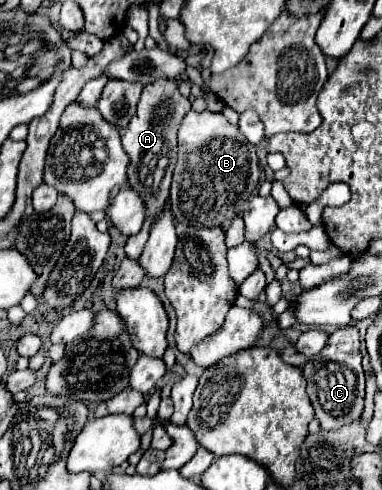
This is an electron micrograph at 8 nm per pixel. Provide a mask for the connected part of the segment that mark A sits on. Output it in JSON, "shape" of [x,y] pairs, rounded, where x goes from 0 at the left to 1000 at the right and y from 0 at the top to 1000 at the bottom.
{"shape":[[[406,163],[374,180],[359,229],[322,265],[322,302],[343,322],[338,380],[380,408],[390,445],[406,445],[442,404],[448,359],[463,335],[463,265],[495,224],[500,208],[474,196],[458,163]]]}

